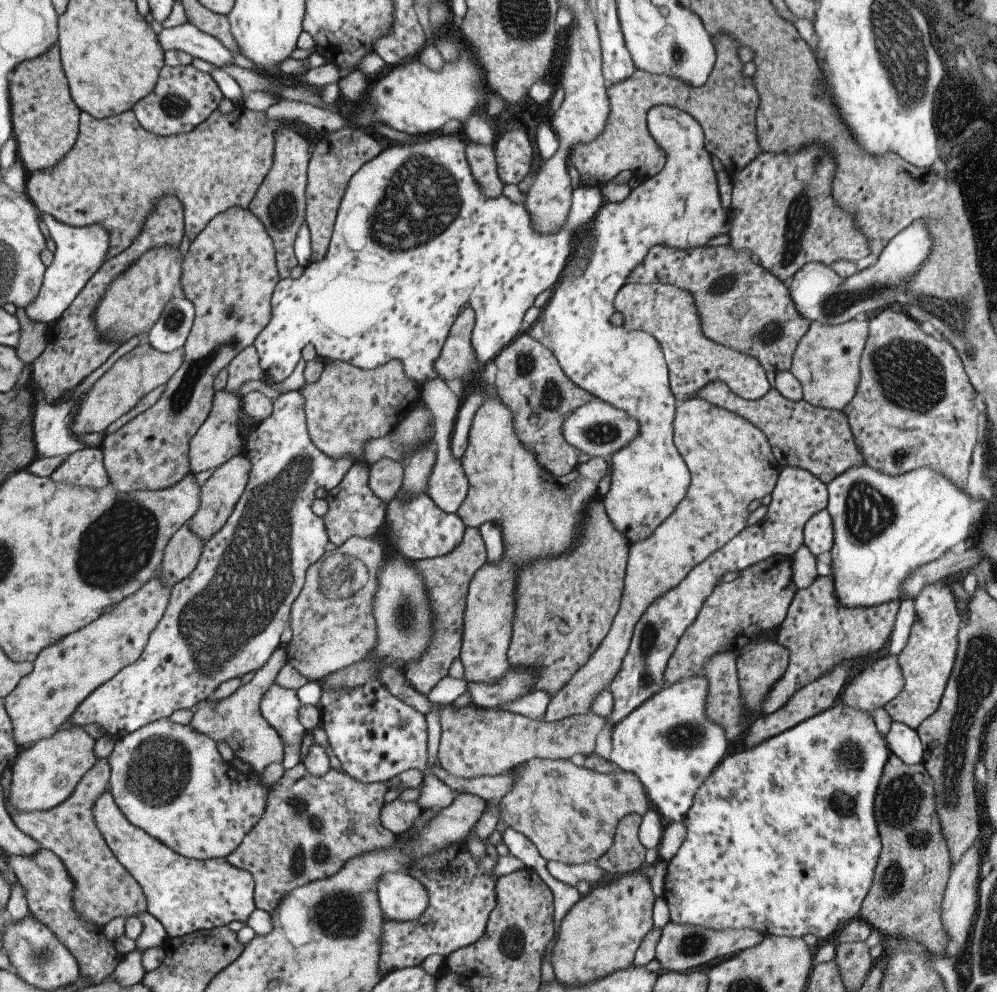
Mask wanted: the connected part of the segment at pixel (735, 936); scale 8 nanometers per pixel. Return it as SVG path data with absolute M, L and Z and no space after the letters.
M669 921L662 929L661 938L655 949L655 958L662 971L686 972L716 958L728 958L746 948L757 946L765 936L753 929L708 930L700 926L682 926Z

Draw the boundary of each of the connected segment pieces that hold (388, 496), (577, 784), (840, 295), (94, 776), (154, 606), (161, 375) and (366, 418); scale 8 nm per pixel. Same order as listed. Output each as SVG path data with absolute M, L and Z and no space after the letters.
M380 458L370 465L370 490L383 502L390 504L403 486L404 467L390 458Z
M533 759L512 771L514 784L500 800L501 820L507 827L524 834L547 862L582 865L600 859L614 842L618 824L624 816L648 812L648 798L640 778L632 772L600 773L576 766L565 759Z
M916 219L890 240L871 267L841 279L830 267L812 261L798 270L788 282L789 293L797 311L809 321L839 325L854 319L858 312L874 312L886 306L900 307L904 303L909 280L932 251L933 239L925 222Z
M97 760L86 772L86 776L76 784L72 796L64 804L48 812L20 812L10 802L5 802L7 811L16 827L30 838L34 838L41 848L50 850L62 860L70 880L74 884L74 912L90 922L103 928L113 919L132 917L147 911L147 901L140 884L118 862L112 850L105 845L96 826L92 808L96 800L109 789L110 766L108 760Z
M157 575L146 582L137 592L107 610L85 628L50 644L40 652L40 655L33 662L33 672L24 676L14 691L5 697L5 710L12 720L14 740L20 750L25 749L28 743L36 744L36 742L56 734L58 728L69 718L72 718L74 710L88 696L100 688L102 684L108 682L110 678L114 678L122 668L133 664L142 656L142 652L146 650L146 642L150 640L154 628L158 626L158 622L162 620L162 616L170 604L170 594L172 594L172 587L168 588L166 584L162 584L160 576Z
M147 340L141 341L136 348L124 354L110 368L110 372L106 372L94 384L93 388L83 394L80 410L76 412L69 430L72 434L80 434L80 436L104 433L110 424L114 424L128 410L132 410L146 394L169 383L182 366L182 360L184 360L183 348L174 350L170 354L162 353L152 348Z
M392 360L374 370L360 369L345 361L328 361L318 382L306 383L299 392L304 398L307 430L312 443L334 460L350 456L353 461L361 461L364 442L387 436L421 404L421 384L406 376L400 360Z

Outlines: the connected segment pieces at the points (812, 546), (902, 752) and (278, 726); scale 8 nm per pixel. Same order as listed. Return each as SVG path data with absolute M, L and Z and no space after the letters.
M827 509L818 511L809 518L804 525L803 544L806 545L814 556L831 552L834 540L834 527Z
M893 721L890 732L885 735L888 748L905 764L922 764L924 758L924 748L920 741L918 732L906 726L906 724Z
M275 683L268 688L266 696L260 700L262 716L282 738L285 748L282 764L287 770L301 762L300 749L307 733L298 719L301 705L296 690L284 689Z

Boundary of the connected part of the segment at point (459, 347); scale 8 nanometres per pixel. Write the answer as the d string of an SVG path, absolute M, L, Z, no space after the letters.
M471 307L463 308L450 330L440 357L434 362L437 376L446 382L452 380L464 382L464 376L469 381L480 378L482 367L476 360L476 352L472 346L474 326L476 312Z

